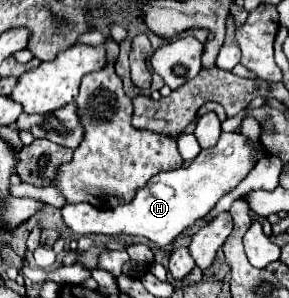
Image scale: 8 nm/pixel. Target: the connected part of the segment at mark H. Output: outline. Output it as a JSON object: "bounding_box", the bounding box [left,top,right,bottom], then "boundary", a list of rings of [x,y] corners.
{"bounding_box":[61,133,265,249],"boundary":[[[221,133],[217,145],[203,149],[189,167],[179,167],[155,175],[145,185],[145,189],[137,191],[135,199],[129,203],[105,211],[93,207],[91,203],[65,205],[61,215],[65,225],[77,235],[133,235],[145,237],[163,249],[173,243],[175,237],[181,235],[187,227],[203,219],[225,193],[235,189],[253,169],[255,159],[261,157],[265,157],[265,151],[261,151],[261,147],[253,147],[241,133]]]}

